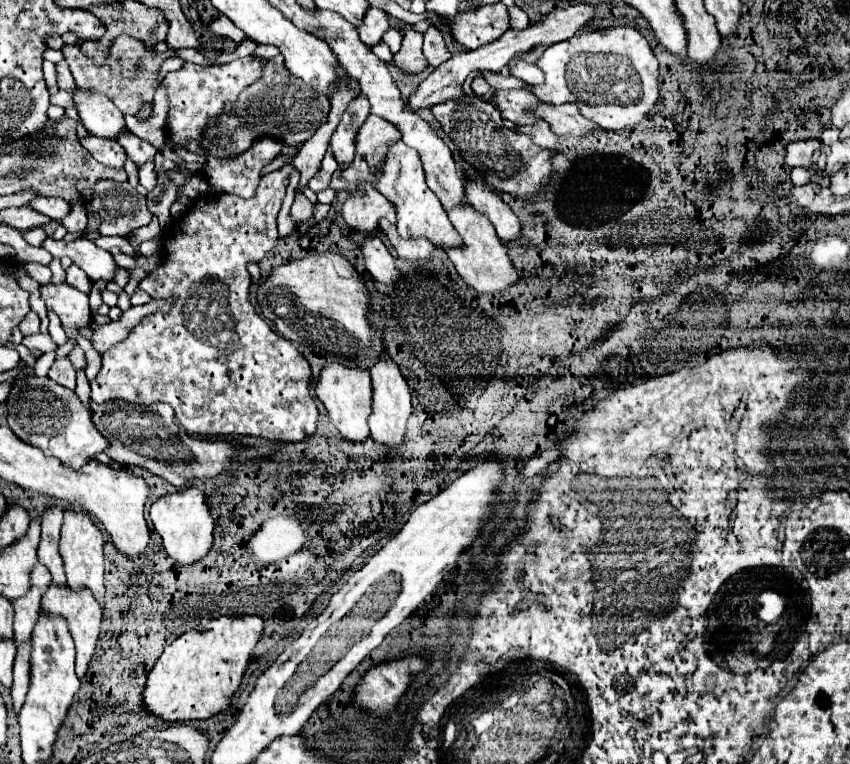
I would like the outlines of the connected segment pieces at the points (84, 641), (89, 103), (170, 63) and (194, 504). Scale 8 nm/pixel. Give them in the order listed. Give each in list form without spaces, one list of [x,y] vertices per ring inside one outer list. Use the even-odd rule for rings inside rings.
[[[51,583],[49,591],[45,593],[43,597],[43,609],[49,617],[63,617],[67,621],[67,627],[69,627],[69,633],[75,641],[75,649],[77,649],[77,659],[75,659],[75,665],[77,665],[77,677],[81,681],[87,679],[87,669],[89,669],[89,663],[93,659],[93,653],[95,653],[95,643],[99,639],[99,625],[101,625],[101,607],[97,605],[97,601],[91,597],[89,591],[81,591],[81,593],[73,593],[73,589],[65,587],[65,589],[59,589],[59,585]]]
[[[75,91],[73,99],[83,127],[95,137],[117,141],[121,133],[129,133],[123,113],[107,97],[101,97],[99,93]]]
[[[176,56],[166,59],[159,71],[159,85],[167,73],[179,70],[184,63],[185,61],[183,59]]]
[[[195,487],[185,491],[175,491],[171,495],[157,499],[151,505],[151,521],[155,525],[155,531],[163,539],[163,547],[167,555],[173,557],[179,567],[193,565],[205,559],[213,549],[213,527],[215,527],[213,517],[209,513],[203,493]]]

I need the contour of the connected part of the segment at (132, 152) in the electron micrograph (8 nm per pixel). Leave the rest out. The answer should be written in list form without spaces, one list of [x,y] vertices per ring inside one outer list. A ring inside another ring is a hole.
[[[129,135],[129,137],[121,137],[121,147],[127,151],[127,157],[135,163],[135,165],[145,165],[147,161],[151,161],[155,157],[155,147],[149,145],[147,141],[139,139],[137,135]]]

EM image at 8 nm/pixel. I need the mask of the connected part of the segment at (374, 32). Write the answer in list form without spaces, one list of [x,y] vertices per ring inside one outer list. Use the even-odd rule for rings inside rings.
[[[371,7],[369,13],[365,15],[365,21],[359,29],[361,33],[361,41],[367,43],[381,43],[381,37],[383,33],[389,31],[389,21],[387,21],[387,13],[377,9],[377,7]]]

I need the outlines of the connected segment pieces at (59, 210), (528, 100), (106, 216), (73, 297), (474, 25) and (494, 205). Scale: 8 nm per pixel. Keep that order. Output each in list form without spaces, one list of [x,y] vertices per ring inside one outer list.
[[[39,197],[39,201],[33,201],[33,209],[51,217],[53,221],[61,221],[71,211],[69,203],[61,201],[59,197]]]
[[[497,91],[495,95],[497,109],[503,113],[503,119],[513,121],[515,125],[535,125],[543,121],[535,115],[537,105],[541,105],[541,99],[535,97],[531,91]]]
[[[99,181],[97,197],[89,205],[87,211],[97,211],[103,217],[99,227],[101,235],[127,235],[133,229],[149,225],[151,211],[147,209],[147,199],[129,183],[113,183]]]
[[[67,283],[39,287],[39,293],[47,309],[51,309],[65,327],[81,329],[91,323],[91,309],[89,309],[87,293],[81,293],[79,289]]]
[[[503,3],[483,5],[477,11],[457,13],[451,21],[451,33],[465,49],[475,49],[475,45],[487,45],[499,39],[509,25],[509,11]]]
[[[467,179],[465,185],[467,203],[471,203],[477,213],[485,215],[491,221],[499,239],[517,241],[521,237],[521,223],[517,215],[503,203],[503,199],[493,193],[493,189],[487,189],[487,185],[481,181]]]

